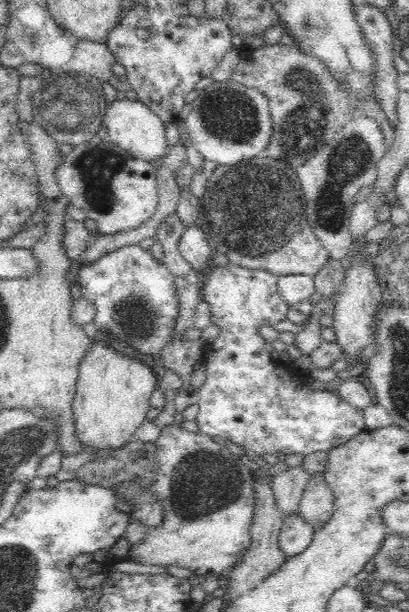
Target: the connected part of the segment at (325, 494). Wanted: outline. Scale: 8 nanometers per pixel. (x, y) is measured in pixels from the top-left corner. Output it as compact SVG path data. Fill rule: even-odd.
M322 473L312 475L304 488L299 504L300 516L314 530L324 527L334 513L334 496Z

